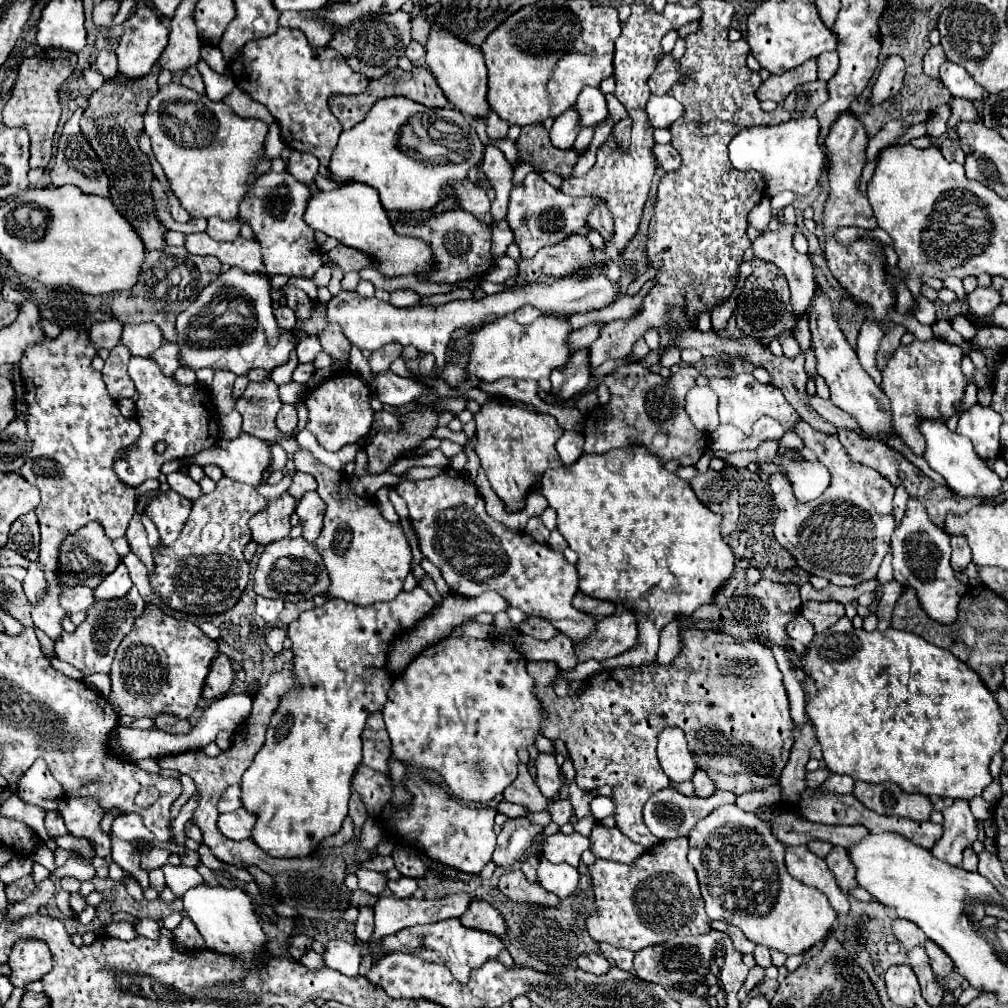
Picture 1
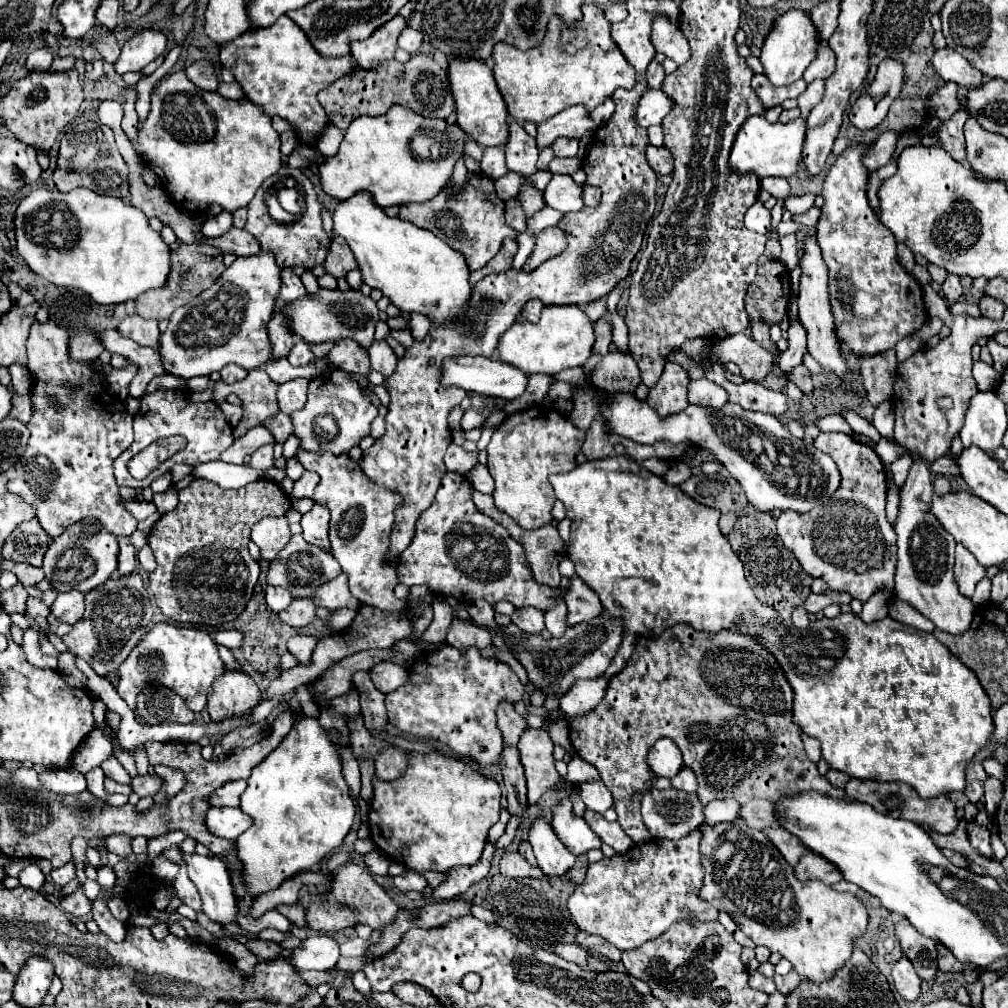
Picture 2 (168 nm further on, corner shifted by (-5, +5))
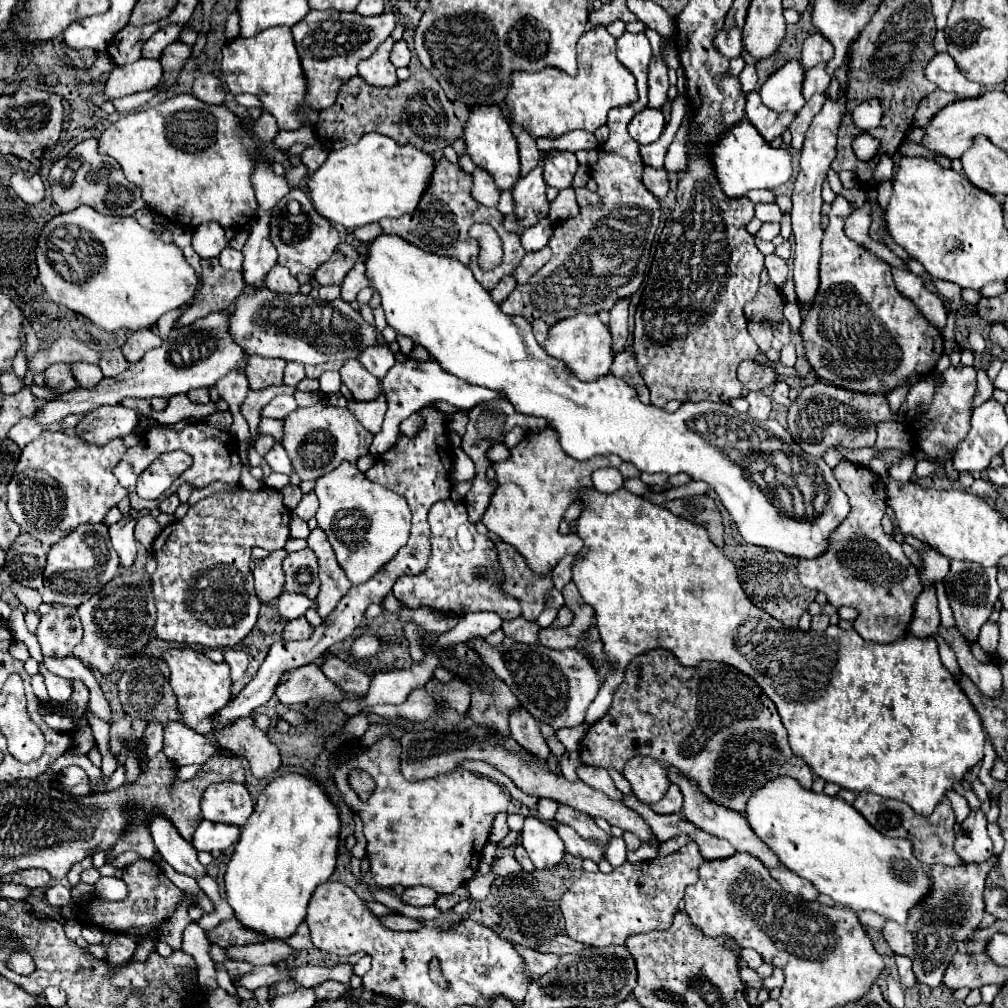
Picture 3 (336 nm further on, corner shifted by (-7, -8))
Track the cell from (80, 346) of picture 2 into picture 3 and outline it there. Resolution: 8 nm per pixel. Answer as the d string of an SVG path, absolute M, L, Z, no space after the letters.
M64 362L48 366L46 376L48 376L48 386L56 388L60 392L68 392L68 390L72 390L72 388L78 386L76 378L74 378L74 372L72 372L72 366L64 364Z

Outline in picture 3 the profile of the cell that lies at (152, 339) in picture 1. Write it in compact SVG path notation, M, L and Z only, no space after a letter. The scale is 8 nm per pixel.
M142 328L142 330L136 330L136 332L130 334L126 344L122 346L122 352L124 352L124 358L128 362L138 362L138 360L142 360L142 356L148 350L152 350L152 348L156 348L160 344L162 344L162 340L160 340L158 334L154 334L152 330Z

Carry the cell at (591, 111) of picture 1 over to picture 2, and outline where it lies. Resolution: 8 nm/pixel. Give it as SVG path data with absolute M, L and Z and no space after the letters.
M582 105L568 107L566 111L560 111L546 123L538 125L536 145L538 145L538 151L542 151L550 147L558 137L582 139L582 137L590 137L596 129L598 127L594 125L594 121L590 119L588 111Z

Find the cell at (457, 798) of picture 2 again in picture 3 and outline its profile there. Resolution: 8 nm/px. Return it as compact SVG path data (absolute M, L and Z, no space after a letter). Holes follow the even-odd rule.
M388 736L370 748L362 748L358 742L352 742L350 748L350 758L342 754L330 756L332 774L346 804L356 810L364 822L374 882L382 888L394 884L404 888L422 884L434 888L438 894L448 894L458 886L464 886L478 872L482 848L488 842L496 814L506 812L508 796L502 788L486 776L460 768L436 778L408 782L398 768L400 744ZM352 770L362 770L376 782L376 788L366 802L358 798L348 782Z

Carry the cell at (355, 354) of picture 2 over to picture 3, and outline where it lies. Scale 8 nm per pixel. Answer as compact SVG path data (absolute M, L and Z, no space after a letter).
M346 360L340 368L340 376L356 400L374 400L380 394L380 382L366 368L362 368L358 360Z

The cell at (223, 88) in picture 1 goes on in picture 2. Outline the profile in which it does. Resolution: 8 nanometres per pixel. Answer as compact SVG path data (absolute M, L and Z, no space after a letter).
M220 83L218 93L222 93L228 99L242 99L244 97L244 91L238 83Z

